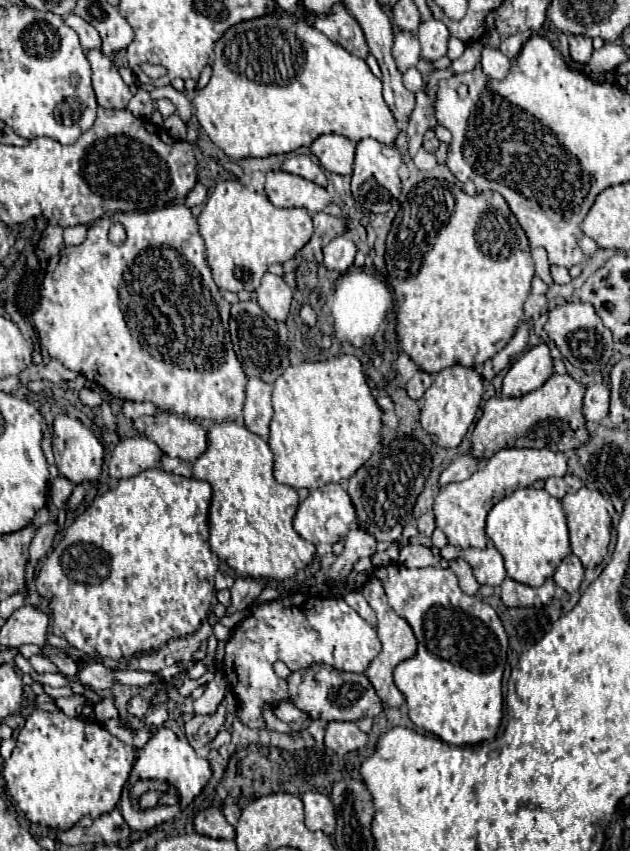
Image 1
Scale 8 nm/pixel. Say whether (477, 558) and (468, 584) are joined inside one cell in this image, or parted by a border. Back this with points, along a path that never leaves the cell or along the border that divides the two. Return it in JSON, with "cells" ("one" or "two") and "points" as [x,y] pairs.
{"cells":"two","points":[[449,561],[457,557],[462,557],[467,561],[480,586]]}

